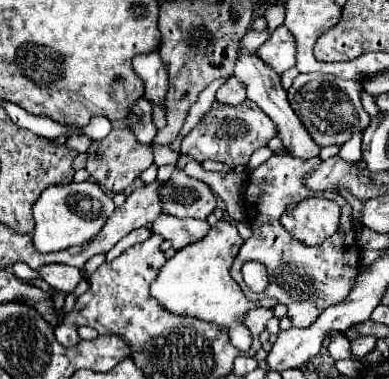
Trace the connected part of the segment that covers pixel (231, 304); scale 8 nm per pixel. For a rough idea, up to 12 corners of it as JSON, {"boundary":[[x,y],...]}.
{"boundary":[[222,219],[166,261],[150,295],[176,315],[216,323],[236,349],[258,305],[230,277],[244,241]]}

